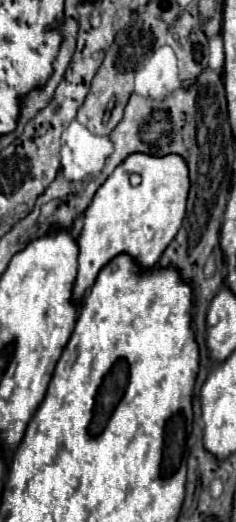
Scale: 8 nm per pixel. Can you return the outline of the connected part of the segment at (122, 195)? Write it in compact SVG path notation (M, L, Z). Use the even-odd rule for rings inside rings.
M131 153L109 177L107 181L97 189L91 205L85 211L85 223L83 229L79 233L79 273L75 279L75 289L73 289L73 299L81 301L81 297L85 295L85 291L95 283L95 277L99 273L99 269L103 265L107 265L107 261L111 261L111 257L123 253L131 253L131 257L135 257L135 261L139 261L139 265L143 265L145 269L151 269L157 259L163 255L163 251L167 249L167 245L171 243L171 239L175 237L177 229L181 227L181 221L185 217L185 205L187 205L187 197L189 197L189 167L187 161L181 155L149 155L149 153ZM133 173L141 175L141 183L139 185L131 185L129 177Z

